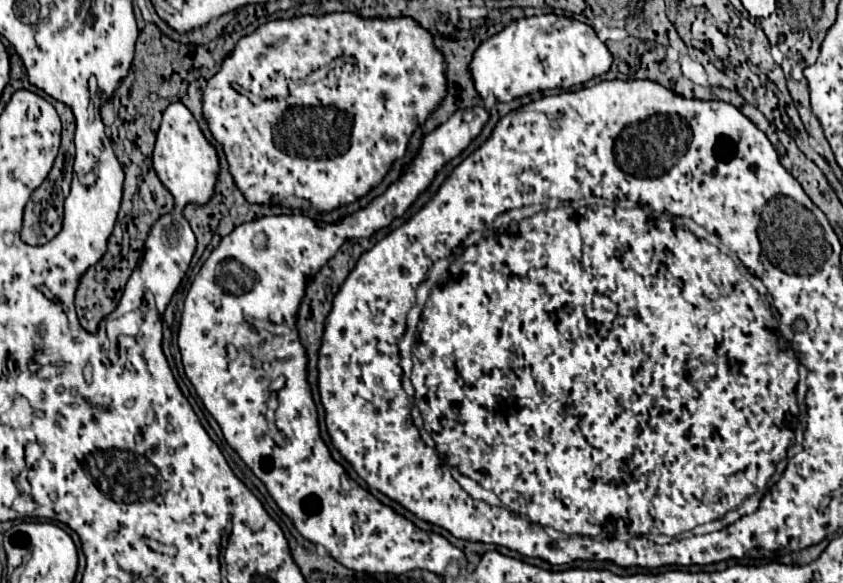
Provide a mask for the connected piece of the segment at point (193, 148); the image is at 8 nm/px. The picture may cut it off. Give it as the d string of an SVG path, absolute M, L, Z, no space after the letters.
M181 102L171 104L163 114L163 122L157 132L157 152L153 152L153 168L161 184L173 192L174 201L181 210L189 203L205 206L215 194L215 184L219 178L219 154L203 136L199 122Z

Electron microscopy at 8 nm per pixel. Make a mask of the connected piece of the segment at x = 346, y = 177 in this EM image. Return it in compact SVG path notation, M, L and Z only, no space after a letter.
M349 12L339 14L325 14L325 16L301 16L291 20L275 20L267 22L257 28L253 34L241 38L229 58L223 60L221 70L209 80L203 96L203 112L209 122L209 128L217 142L223 144L223 152L229 162L229 170L235 178L237 188L245 194L245 198L253 204L287 204L291 208L301 210L317 210L329 212L337 206L349 204L361 196L365 196L381 178L387 174L393 160L401 158L407 150L407 142L413 130L425 122L431 110L439 106L439 98L443 98L443 90L447 90L445 66L443 58L433 46L433 38L427 30L417 26L411 18L397 18L397 20L365 20Z

